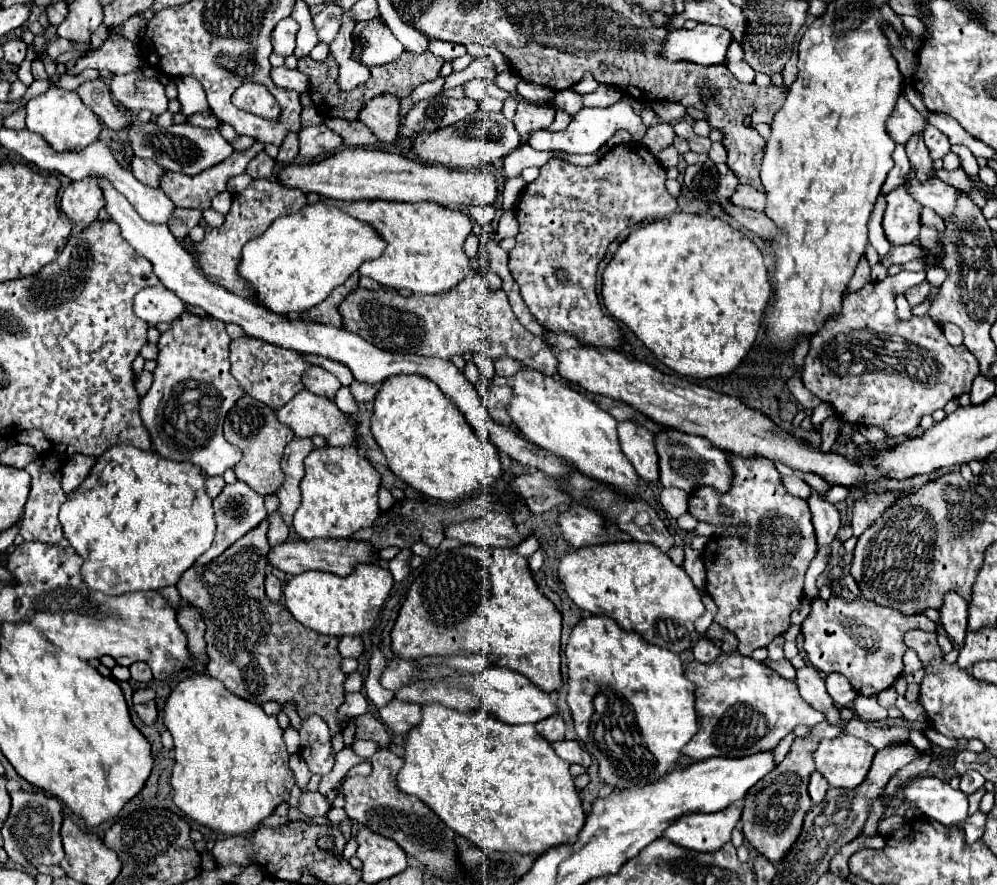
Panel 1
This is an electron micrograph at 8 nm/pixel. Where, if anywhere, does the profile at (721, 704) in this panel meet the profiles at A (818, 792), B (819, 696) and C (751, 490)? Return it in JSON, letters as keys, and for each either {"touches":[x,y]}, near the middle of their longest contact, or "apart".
{"A":"apart","B":{"touches":[807,701]},"C":{"touches":[741,654]}}

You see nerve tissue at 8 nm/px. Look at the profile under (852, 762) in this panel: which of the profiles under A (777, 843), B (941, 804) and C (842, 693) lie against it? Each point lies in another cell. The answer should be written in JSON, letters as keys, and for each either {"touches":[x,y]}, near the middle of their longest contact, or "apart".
{"A":{"touches":[817,747]},"B":"apart","C":"apart"}

